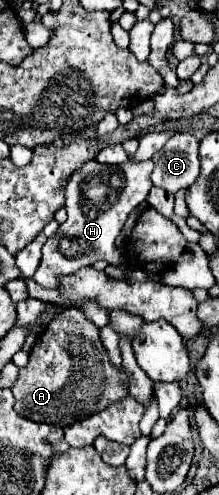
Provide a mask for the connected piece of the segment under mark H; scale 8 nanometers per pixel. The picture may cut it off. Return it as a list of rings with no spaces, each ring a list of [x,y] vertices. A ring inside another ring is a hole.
[[[90,161],[82,167],[82,171],[76,171],[66,187],[68,219],[58,227],[56,235],[44,243],[34,281],[42,287],[56,289],[60,275],[72,275],[86,265],[94,265],[96,261],[120,265],[122,253],[116,249],[114,241],[120,235],[128,213],[146,201],[146,195],[152,189],[152,169],[152,161],[126,161],[122,165],[100,165],[98,161]]]

